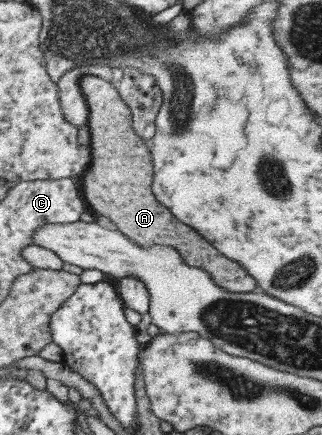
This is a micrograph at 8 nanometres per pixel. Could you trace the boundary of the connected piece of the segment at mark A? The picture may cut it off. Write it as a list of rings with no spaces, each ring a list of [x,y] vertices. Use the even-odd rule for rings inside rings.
[[[95,75],[85,76],[81,87],[90,109],[89,127],[93,165],[81,176],[82,189],[89,207],[102,216],[108,217],[117,229],[129,236],[143,248],[167,245],[179,250],[183,260],[191,266],[203,269],[211,276],[217,286],[233,293],[249,293],[259,286],[241,263],[221,254],[207,239],[203,239],[193,227],[175,219],[175,215],[163,207],[153,195],[153,157],[149,147],[133,125],[132,108],[124,100],[120,89],[109,81]],[[131,157],[131,159],[123,159]]]

